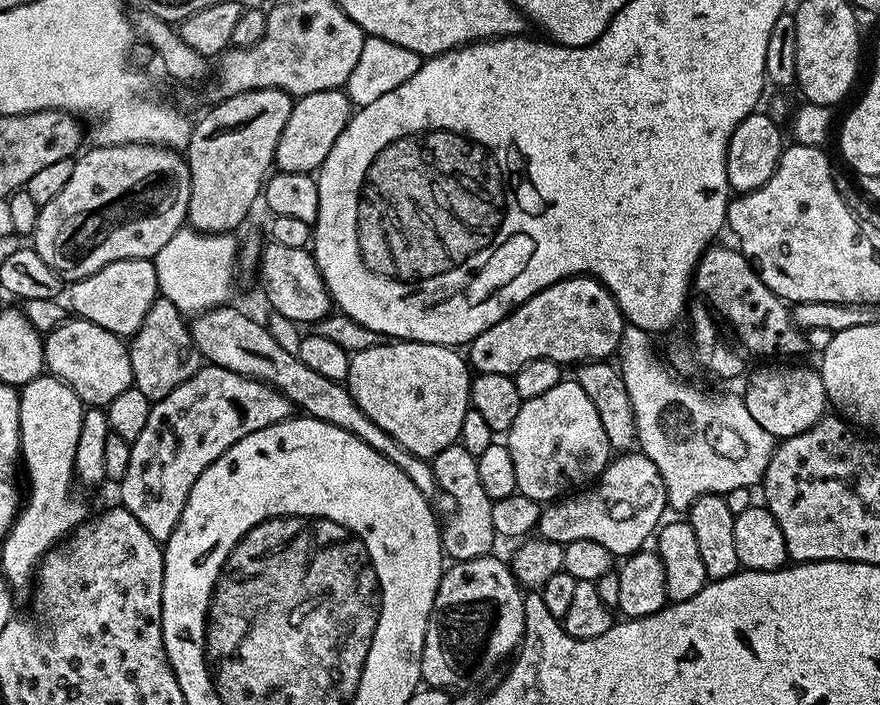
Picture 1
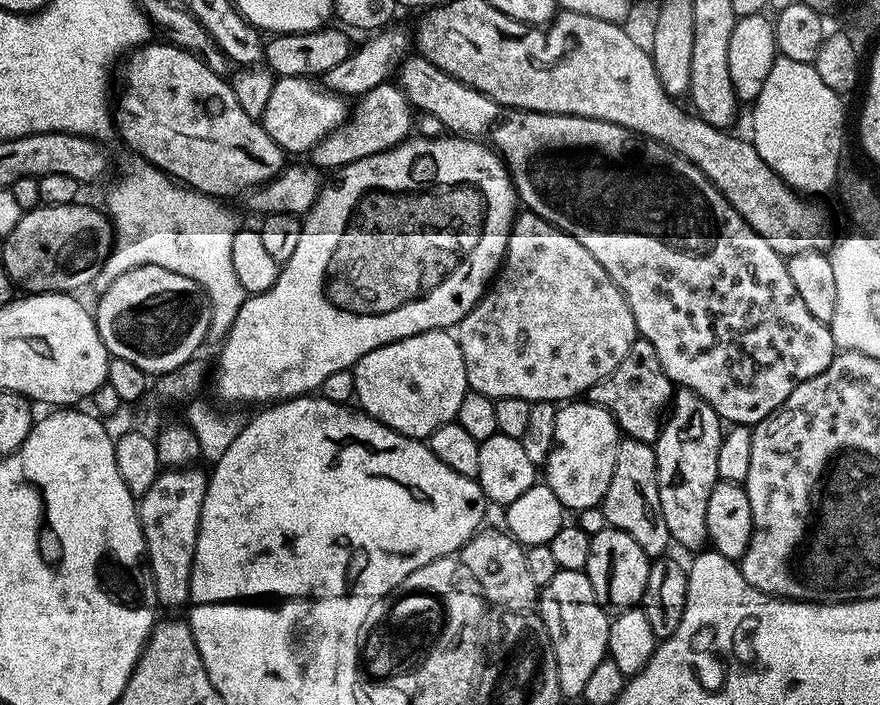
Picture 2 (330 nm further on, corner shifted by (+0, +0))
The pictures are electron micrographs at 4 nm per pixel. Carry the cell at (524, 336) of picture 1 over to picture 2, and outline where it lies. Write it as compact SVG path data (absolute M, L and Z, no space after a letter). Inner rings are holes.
M524 210L517 215L512 222L510 238L508 239L508 249L504 255L504 262L499 272L496 273L496 279L492 281L484 297L462 318L460 323L454 329L454 335L458 346L462 350L462 362L466 362L466 378L468 379L469 389L478 394L486 394L498 401L502 398L526 398L530 401L550 400L553 402L571 402L577 398L583 397L600 380L606 379L612 371L626 358L630 346L638 339L634 314L630 314L630 306L622 294L622 290L598 266L598 258L578 242L570 234L566 234L560 228L555 228L553 224L547 224L540 216L535 216L530 211Z

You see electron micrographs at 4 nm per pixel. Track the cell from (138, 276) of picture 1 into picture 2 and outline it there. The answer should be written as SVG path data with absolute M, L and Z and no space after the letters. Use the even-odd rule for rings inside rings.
M153 264L138 266L122 274L96 301L98 302L96 308L94 304L94 315L98 334L109 357L132 362L144 373L161 374L182 366L201 351L200 343L209 339L208 327L212 321L212 311L198 282L186 278L186 274L174 274L174 270L166 270Z

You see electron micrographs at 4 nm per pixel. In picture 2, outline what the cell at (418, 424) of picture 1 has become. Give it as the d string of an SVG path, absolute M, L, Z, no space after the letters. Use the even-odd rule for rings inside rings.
M451 331L423 332L398 342L390 342L378 350L370 350L351 369L356 387L355 403L367 416L382 422L390 430L403 436L426 438L438 426L451 424L462 406L462 398L470 391L466 378L466 362L462 362L462 350Z

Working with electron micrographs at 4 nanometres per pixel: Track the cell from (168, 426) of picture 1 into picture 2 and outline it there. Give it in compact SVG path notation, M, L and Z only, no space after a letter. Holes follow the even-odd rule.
M193 466L161 471L160 475L156 477L154 486L150 486L150 490L146 490L146 494L139 497L138 500L144 546L148 564L152 567L154 590L161 609L180 608L183 604L187 605L192 599L192 567L200 529L202 502L206 498L206 486L208 485L208 476L200 473L198 469L199 467Z

